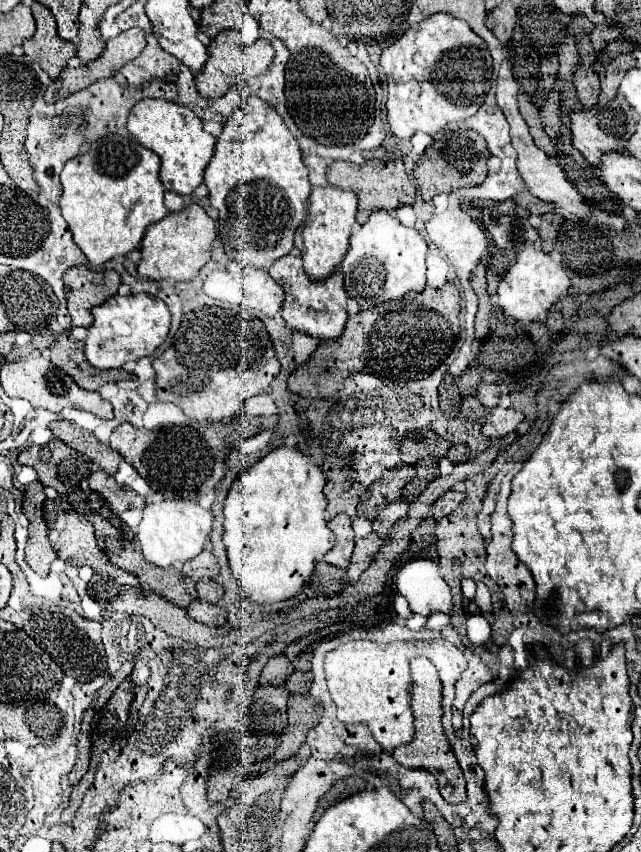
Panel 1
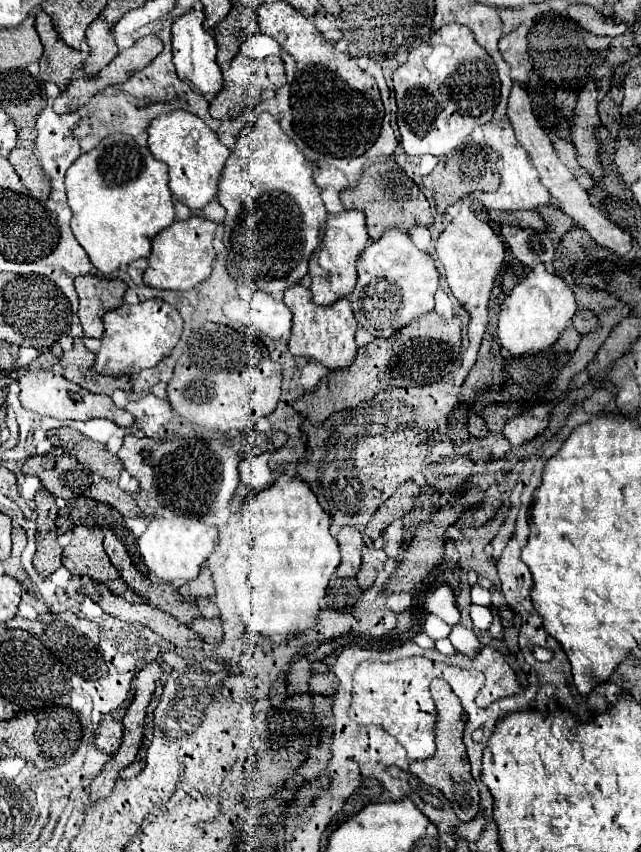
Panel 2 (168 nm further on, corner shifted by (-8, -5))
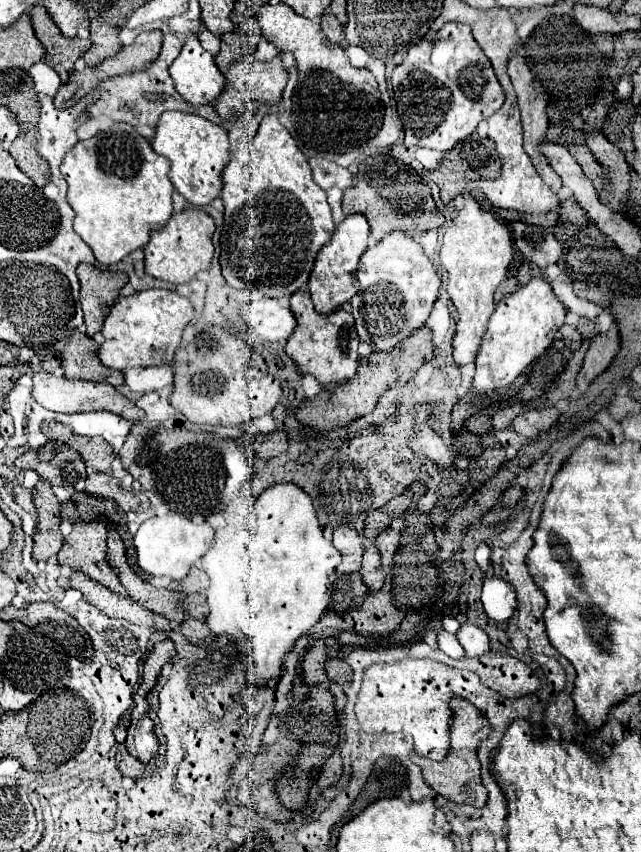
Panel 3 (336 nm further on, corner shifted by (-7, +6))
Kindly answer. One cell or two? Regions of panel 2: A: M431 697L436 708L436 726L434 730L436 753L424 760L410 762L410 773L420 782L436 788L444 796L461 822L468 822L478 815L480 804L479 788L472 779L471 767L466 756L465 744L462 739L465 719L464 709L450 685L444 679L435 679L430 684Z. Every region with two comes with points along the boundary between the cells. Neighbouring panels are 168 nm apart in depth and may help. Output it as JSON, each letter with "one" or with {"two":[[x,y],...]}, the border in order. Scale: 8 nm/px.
{"A":"one"}

